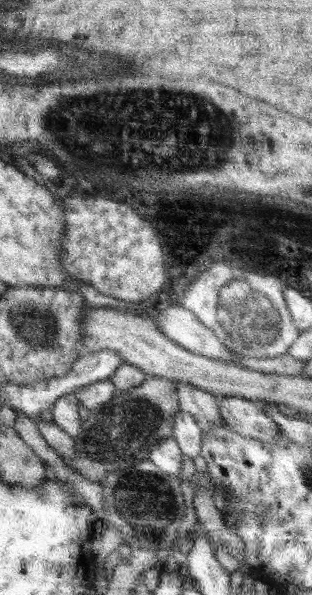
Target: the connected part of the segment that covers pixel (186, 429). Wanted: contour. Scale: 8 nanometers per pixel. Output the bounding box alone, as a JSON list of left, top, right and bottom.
[171,410,202,458]

